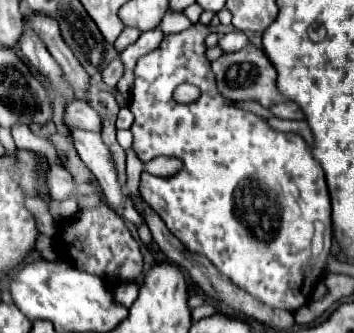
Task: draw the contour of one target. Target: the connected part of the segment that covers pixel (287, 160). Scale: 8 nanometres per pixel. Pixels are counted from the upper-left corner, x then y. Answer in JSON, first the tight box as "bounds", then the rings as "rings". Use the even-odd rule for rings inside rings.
{"bounds":[129,22,331,312],"rings":[[[201,22],[191,24],[189,30],[183,30],[183,32],[177,32],[177,34],[167,34],[163,38],[163,42],[159,44],[159,48],[155,48],[153,52],[149,52],[149,54],[145,54],[145,56],[141,56],[137,60],[137,66],[135,66],[135,72],[133,72],[135,74],[135,82],[133,82],[131,100],[129,100],[129,110],[135,114],[135,122],[131,126],[131,132],[135,136],[133,150],[137,152],[139,160],[153,160],[155,156],[173,156],[173,158],[181,160],[181,164],[183,164],[183,168],[177,174],[167,176],[167,178],[159,178],[159,176],[153,176],[149,172],[143,172],[141,174],[139,192],[143,196],[143,200],[159,214],[159,218],[165,222],[165,226],[185,244],[187,250],[199,252],[199,254],[207,256],[221,270],[221,274],[229,276],[239,288],[247,290],[249,294],[253,294],[263,304],[295,312],[301,306],[305,306],[305,302],[309,302],[311,290],[313,290],[315,282],[325,272],[325,260],[327,260],[329,250],[331,250],[331,204],[329,204],[329,192],[327,192],[327,184],[325,184],[325,174],[323,174],[323,168],[319,166],[319,162],[313,158],[311,148],[307,146],[307,142],[299,134],[295,134],[295,132],[281,132],[281,130],[271,128],[267,124],[267,120],[263,120],[261,116],[257,116],[253,112],[237,108],[235,102],[223,98],[215,90],[215,76],[211,74],[211,62],[205,56],[205,50],[207,50],[205,48],[205,38],[209,36],[209,32],[211,32],[209,26],[205,26]],[[183,82],[195,84],[201,90],[201,96],[195,102],[191,102],[191,104],[179,104],[173,98],[175,88],[179,84],[183,84]]]}

